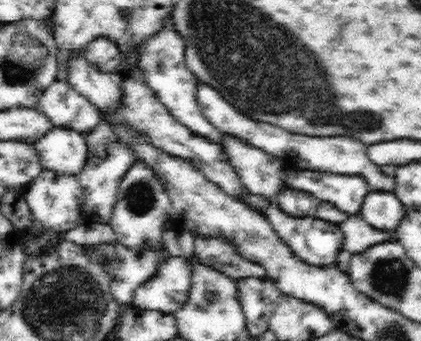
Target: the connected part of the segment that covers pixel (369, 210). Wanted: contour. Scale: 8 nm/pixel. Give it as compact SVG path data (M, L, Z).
M369 191L361 205L361 217L377 229L396 229L405 206L393 192Z

